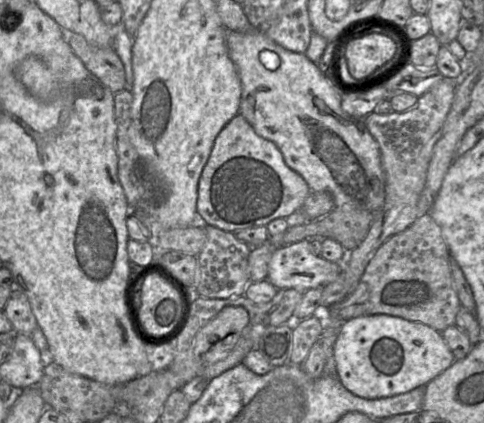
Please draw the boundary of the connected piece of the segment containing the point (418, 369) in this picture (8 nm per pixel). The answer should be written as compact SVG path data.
M376 314L344 321L334 343L335 374L352 394L379 399L403 394L427 383L455 361L439 331L400 317Z

